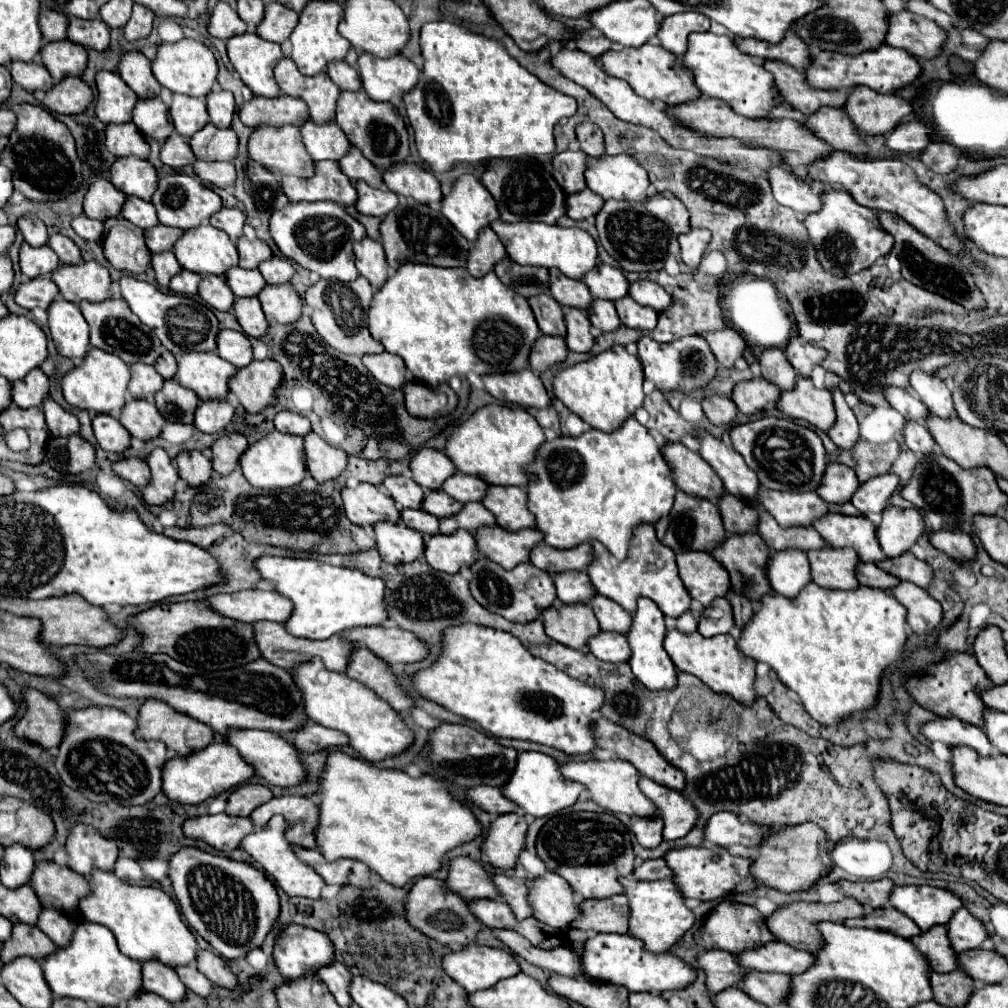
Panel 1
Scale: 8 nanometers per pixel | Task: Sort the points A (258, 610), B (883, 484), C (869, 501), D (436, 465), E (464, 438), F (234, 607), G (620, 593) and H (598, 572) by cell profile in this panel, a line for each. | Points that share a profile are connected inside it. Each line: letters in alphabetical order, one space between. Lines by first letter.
A F
B C
D
E
G H

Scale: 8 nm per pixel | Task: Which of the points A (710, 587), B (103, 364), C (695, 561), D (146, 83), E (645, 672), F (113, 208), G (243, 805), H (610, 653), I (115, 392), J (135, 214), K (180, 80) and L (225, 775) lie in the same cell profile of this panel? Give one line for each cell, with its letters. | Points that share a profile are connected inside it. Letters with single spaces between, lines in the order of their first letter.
A C
B I
D
E
F
G
H
J
K
L

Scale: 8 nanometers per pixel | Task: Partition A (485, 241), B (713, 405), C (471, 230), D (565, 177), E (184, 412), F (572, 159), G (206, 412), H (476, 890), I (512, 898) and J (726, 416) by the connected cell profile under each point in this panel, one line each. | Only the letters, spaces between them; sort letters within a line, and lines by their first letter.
A
B J
C
D F
E
G
H
I

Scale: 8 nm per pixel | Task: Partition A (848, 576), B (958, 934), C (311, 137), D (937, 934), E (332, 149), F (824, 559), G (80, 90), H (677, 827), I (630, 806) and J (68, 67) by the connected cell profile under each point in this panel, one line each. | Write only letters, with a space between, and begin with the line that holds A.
A F
B
C E
D
G
H
I
J

